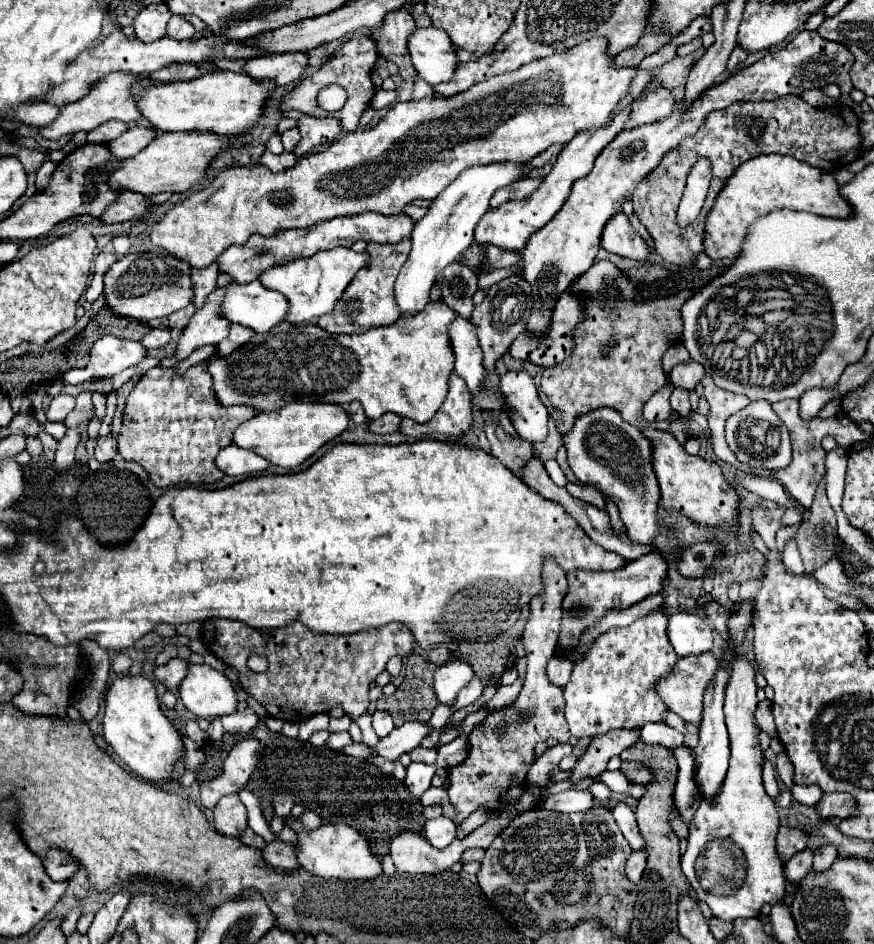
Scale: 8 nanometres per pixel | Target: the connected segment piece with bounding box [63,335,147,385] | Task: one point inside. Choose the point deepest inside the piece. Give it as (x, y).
(109, 356)

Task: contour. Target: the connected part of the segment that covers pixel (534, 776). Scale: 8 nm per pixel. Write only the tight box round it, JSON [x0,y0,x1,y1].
[527,743,571,787]

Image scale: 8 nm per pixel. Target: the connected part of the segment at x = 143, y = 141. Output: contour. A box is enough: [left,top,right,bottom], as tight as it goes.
[109,125,155,159]

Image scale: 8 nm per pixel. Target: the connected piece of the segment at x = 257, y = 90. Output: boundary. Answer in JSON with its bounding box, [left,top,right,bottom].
[135,71,277,135]

